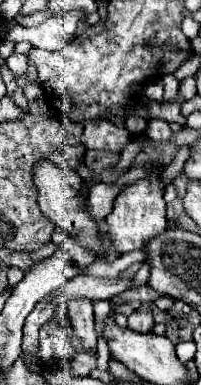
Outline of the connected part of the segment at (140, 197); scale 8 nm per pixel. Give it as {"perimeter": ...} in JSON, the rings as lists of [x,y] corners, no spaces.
{"perimeter":[[[152,175],[150,179],[140,179],[122,189],[122,193],[114,201],[112,213],[106,217],[108,223],[108,239],[116,253],[130,253],[136,249],[144,249],[152,237],[164,233],[168,229],[166,219],[166,201],[164,201],[164,185],[160,183],[160,175]]]}

